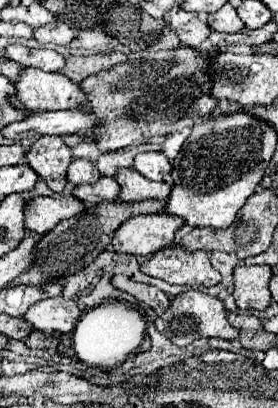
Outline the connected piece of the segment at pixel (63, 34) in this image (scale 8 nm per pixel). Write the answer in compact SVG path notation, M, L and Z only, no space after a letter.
M52 21L40 29L34 29L34 39L38 43L56 43L56 45L68 45L74 39L74 31L70 25L62 21Z

